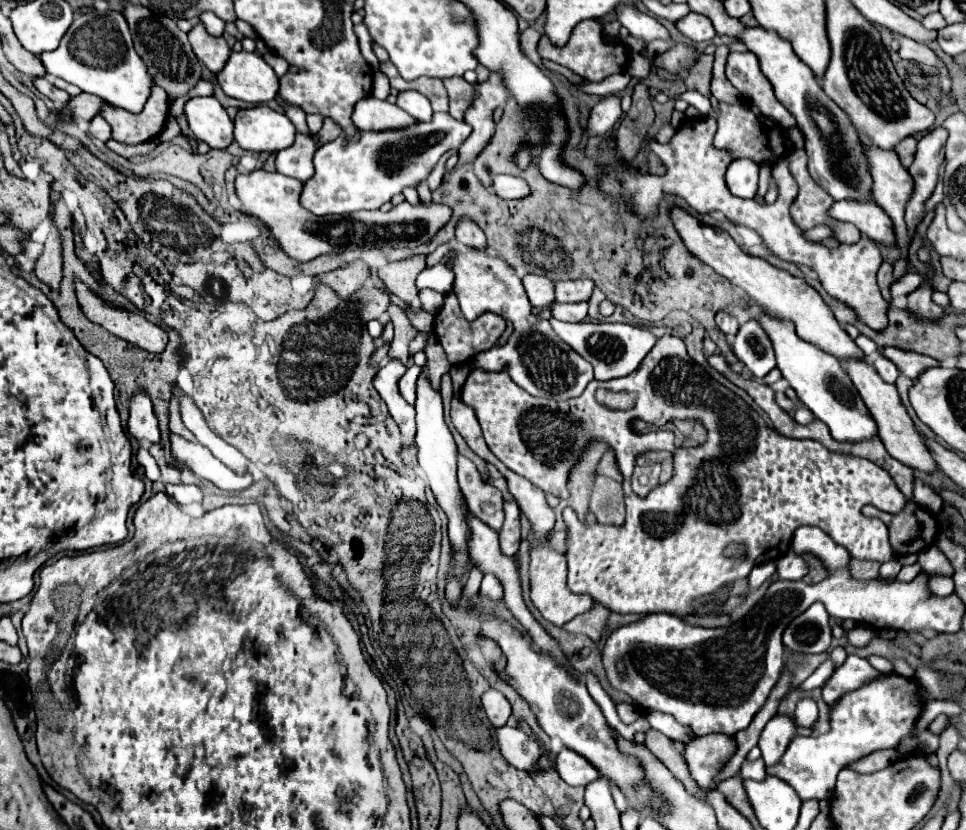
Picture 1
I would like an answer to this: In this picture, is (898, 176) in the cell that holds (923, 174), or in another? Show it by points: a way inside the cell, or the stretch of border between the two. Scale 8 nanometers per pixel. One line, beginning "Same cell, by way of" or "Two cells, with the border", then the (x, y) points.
Two cells, with the border (909, 167), (909, 175), (912, 175), (913, 178), (913, 194), (912, 197), (909, 197), (909, 202), (905, 209), (905, 223), (907, 224), (908, 230)

